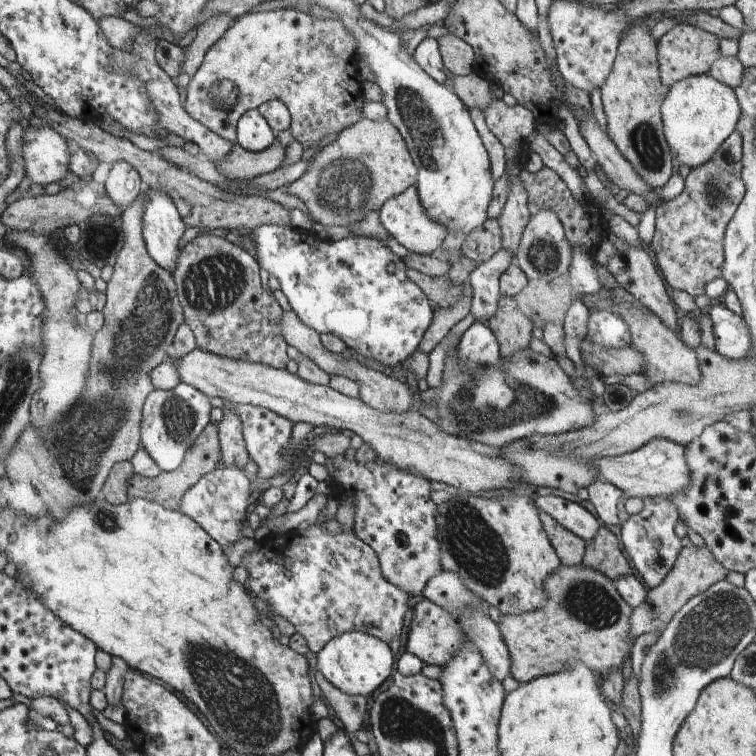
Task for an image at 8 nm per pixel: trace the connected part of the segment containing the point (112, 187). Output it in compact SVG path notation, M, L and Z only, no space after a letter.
M124 160L114 162L109 168L108 178L104 182L103 192L107 193L114 204L126 208L130 206L143 190L143 180L138 170Z

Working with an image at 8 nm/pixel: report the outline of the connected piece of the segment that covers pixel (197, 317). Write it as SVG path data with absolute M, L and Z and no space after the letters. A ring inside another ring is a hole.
M218 232L199 234L181 251L178 268L171 274L177 284L177 294L185 312L185 323L192 330L198 349L236 360L262 363L284 369L286 340L270 340L281 335L282 313L272 291L264 292L260 282L260 265L249 248L239 247Z

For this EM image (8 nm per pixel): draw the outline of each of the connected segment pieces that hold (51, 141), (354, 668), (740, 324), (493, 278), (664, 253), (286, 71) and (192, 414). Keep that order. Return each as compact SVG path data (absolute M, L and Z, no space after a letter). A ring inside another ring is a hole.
M45 123L42 128L30 127L26 130L22 156L26 161L24 174L34 184L46 186L50 182L61 182L73 177L68 168L70 152L64 138Z
M360 631L342 633L330 640L313 657L315 668L326 680L345 694L362 694L368 697L390 674L394 668L394 658L388 643L372 634Z
M721 301L714 302L707 310L712 320L716 351L728 360L744 360L752 350L752 334L744 319L728 310Z
M502 248L488 262L478 264L469 274L468 279L473 286L471 313L476 321L487 323L497 315L502 297L501 276L513 262L512 254Z
M734 130L712 160L690 169L680 196L658 204L650 247L656 254L664 280L674 290L686 291L694 297L704 295L708 282L722 278L726 227L746 194L741 176L742 155L742 138L740 132Z
M276 9L262 12L252 12L251 14L243 14L236 22L224 33L224 36L217 40L204 55L202 64L198 67L198 70L190 77L190 82L186 87L186 101L184 103L184 110L192 116L196 122L200 122L214 132L218 134L220 138L229 140L230 142L237 142L237 123L240 122L242 115L250 110L257 109L262 103L266 103L269 100L282 100L289 108L289 112L292 114L292 136L294 140L297 140L304 146L304 149L318 147L319 142L332 134L339 134L345 130L345 128L352 127L359 120L362 120L362 104L366 102L364 94L362 94L362 78L357 68L357 38L350 32L348 28L338 19L320 20L316 16L311 16L308 13L302 13L294 9Z
M182 382L170 390L154 389L146 399L142 444L160 470L170 472L184 462L189 448L195 443L196 432L200 432L206 426L206 422L212 418L210 399L201 389ZM194 428L198 430L194 432Z

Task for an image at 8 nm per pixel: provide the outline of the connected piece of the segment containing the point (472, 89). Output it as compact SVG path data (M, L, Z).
M470 73L466 76L450 76L450 78L446 79L446 83L454 88L456 96L468 108L478 108L484 112L490 106L490 102L497 99L490 89L488 81L475 73Z

